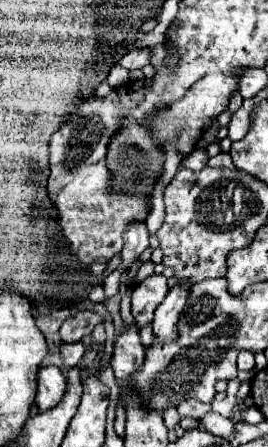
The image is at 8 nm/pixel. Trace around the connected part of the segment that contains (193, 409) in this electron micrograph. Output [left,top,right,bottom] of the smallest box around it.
[178,400,212,420]

